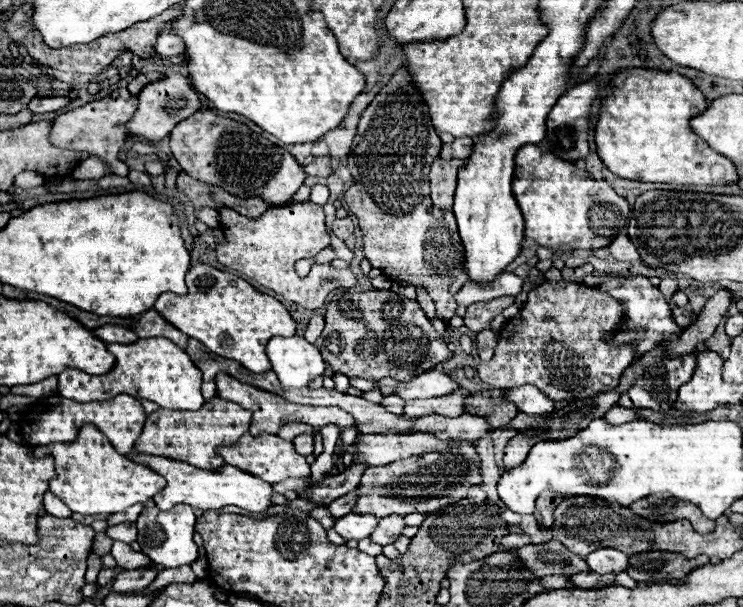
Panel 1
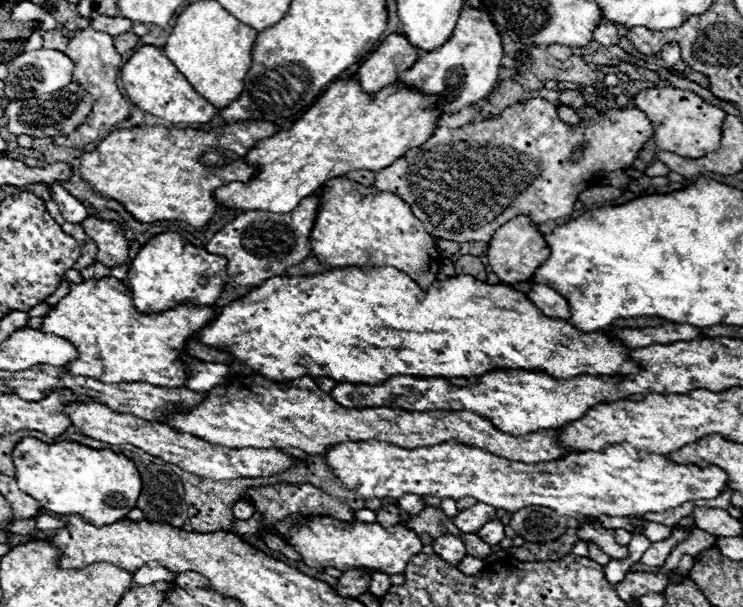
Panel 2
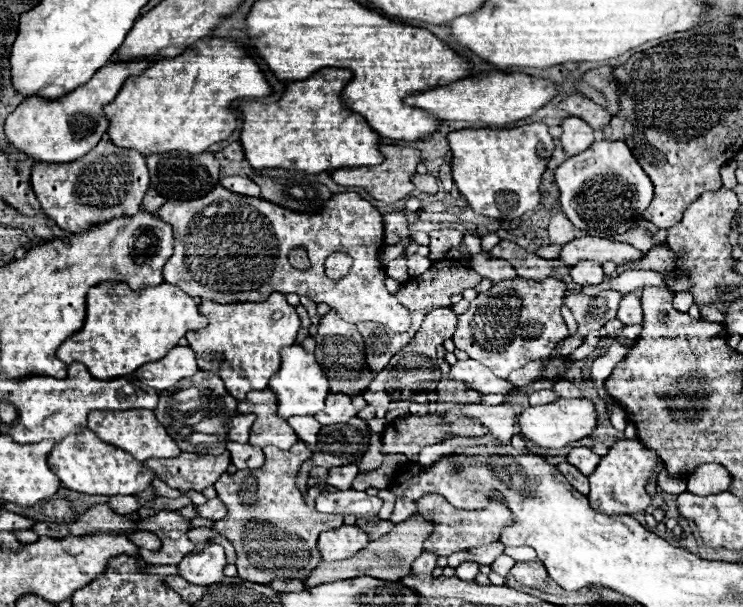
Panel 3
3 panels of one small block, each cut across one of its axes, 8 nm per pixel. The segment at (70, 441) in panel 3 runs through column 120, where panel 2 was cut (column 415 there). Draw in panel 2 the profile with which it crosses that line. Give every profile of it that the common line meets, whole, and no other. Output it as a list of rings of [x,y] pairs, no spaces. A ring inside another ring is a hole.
[[[368,440],[366,442],[350,442],[348,446],[334,446],[326,450],[326,464],[334,470],[334,474],[346,484],[350,490],[356,490],[362,498],[400,498],[404,494],[416,496],[438,496],[438,498],[476,498],[494,508],[504,508],[514,514],[526,506],[546,506],[558,512],[560,516],[644,516],[646,512],[664,512],[676,508],[690,500],[710,500],[724,492],[726,474],[716,468],[698,468],[698,466],[676,466],[668,462],[662,454],[652,454],[644,450],[636,450],[628,444],[612,446],[602,452],[578,452],[570,454],[556,462],[538,462],[524,464],[508,458],[498,458],[480,448],[468,448],[460,442],[442,442],[440,446],[428,446],[428,450],[400,450],[396,446],[388,446],[386,442]]]

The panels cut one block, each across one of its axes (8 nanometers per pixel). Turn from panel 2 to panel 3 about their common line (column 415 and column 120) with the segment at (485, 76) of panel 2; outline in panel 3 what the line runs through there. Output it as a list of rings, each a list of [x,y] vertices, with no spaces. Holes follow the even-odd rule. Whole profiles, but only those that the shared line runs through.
[[[136,62],[134,66],[102,66],[90,82],[78,86],[72,94],[58,98],[56,102],[40,102],[40,98],[24,100],[4,124],[4,134],[8,138],[10,150],[22,152],[34,162],[44,164],[68,164],[80,160],[88,154],[106,134],[106,116],[104,106],[116,98],[124,80],[128,76],[138,76],[152,62]]]

